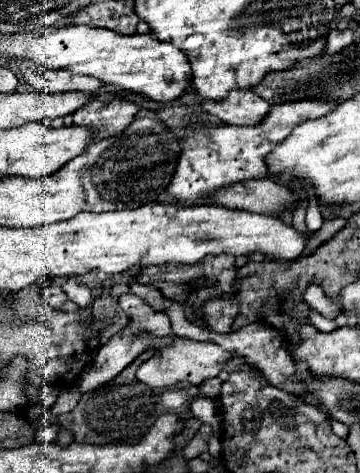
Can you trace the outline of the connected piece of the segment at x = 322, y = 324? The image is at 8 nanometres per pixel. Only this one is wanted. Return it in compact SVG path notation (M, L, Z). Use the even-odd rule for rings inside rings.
M312 310L308 316L310 316L310 322L312 322L320 332L332 332L332 330L336 330L334 320L328 320L328 318L320 316L316 310Z

